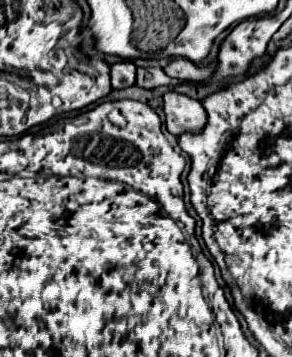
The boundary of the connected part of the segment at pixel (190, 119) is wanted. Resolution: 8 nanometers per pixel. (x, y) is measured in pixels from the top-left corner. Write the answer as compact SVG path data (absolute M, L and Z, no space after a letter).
M178 92L164 94L166 128L170 134L180 136L182 132L198 132L206 124L206 112L202 104Z

